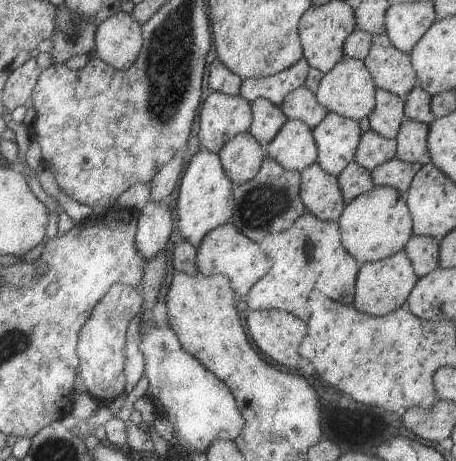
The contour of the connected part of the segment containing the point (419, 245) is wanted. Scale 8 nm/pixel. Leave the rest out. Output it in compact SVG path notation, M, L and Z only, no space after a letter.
M410 235L403 249L406 251L417 277L423 277L439 266L439 241L435 238Z

